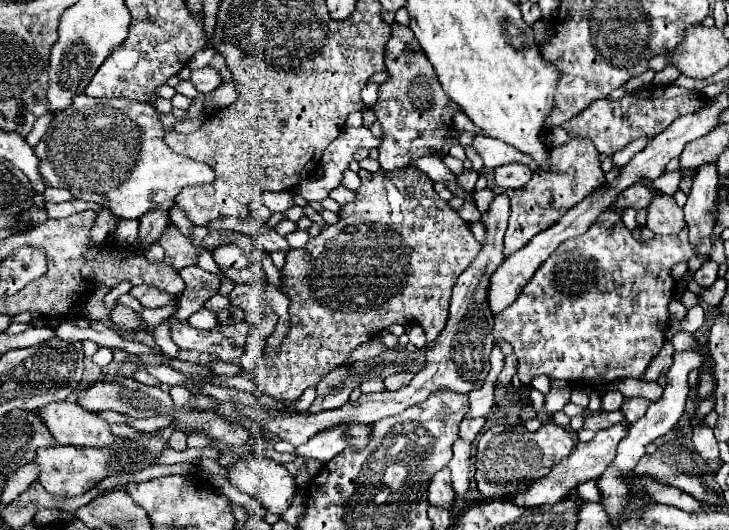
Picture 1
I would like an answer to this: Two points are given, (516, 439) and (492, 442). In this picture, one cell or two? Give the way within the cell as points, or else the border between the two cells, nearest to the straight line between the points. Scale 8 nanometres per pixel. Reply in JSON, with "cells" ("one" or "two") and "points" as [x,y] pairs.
{"cells":"one","points":[[504,437]]}

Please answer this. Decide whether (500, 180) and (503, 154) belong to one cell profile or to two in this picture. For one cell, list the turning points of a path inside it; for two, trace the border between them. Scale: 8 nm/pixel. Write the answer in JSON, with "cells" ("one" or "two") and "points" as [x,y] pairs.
{"cells":"two","points":[[492,170],[494,168],[497,168],[498,166],[513,163],[522,163],[526,166],[532,167]]}

